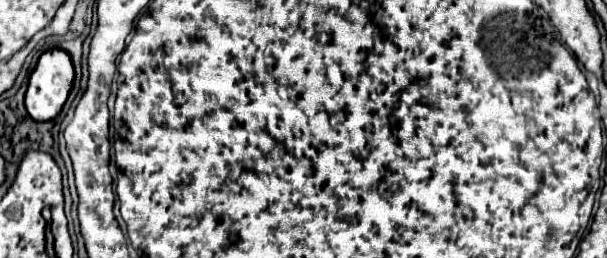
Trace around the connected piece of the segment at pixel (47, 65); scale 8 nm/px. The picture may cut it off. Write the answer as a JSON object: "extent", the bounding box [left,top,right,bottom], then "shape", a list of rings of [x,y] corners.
{"extent":[25,50,73,122],"shape":[[[51,50],[39,58],[25,94],[25,108],[37,122],[57,118],[73,82],[73,64],[67,52]]]}

